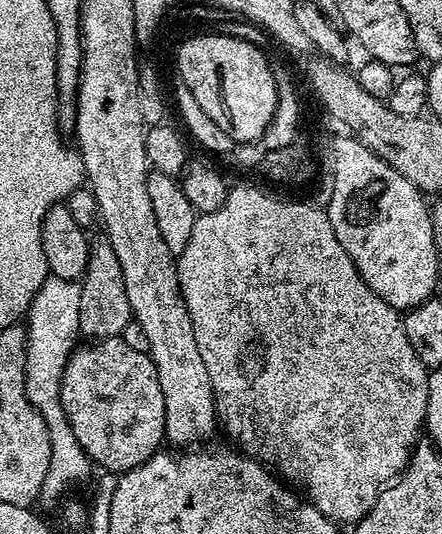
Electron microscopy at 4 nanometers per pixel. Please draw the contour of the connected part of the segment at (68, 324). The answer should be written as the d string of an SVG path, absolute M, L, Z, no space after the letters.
M47 276L27 309L26 343L23 359L25 397L45 421L49 433L49 467L45 475L45 496L56 497L88 474L92 465L64 415L59 387L67 359L75 348L73 340L79 336L80 289L75 280Z

